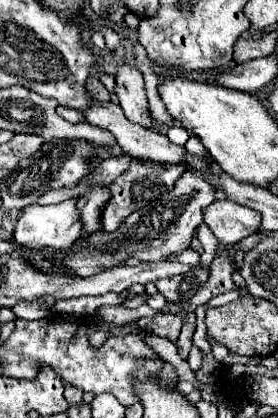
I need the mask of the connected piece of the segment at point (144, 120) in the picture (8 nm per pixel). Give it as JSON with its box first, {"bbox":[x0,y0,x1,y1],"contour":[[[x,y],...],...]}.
{"bbox":[116,64,154,128],"contour":[[[118,64],[116,66],[116,88],[118,104],[124,110],[126,118],[134,124],[140,124],[144,128],[154,128],[152,118],[148,116],[148,100],[144,90],[144,78],[142,74],[130,66],[130,64]]]}

